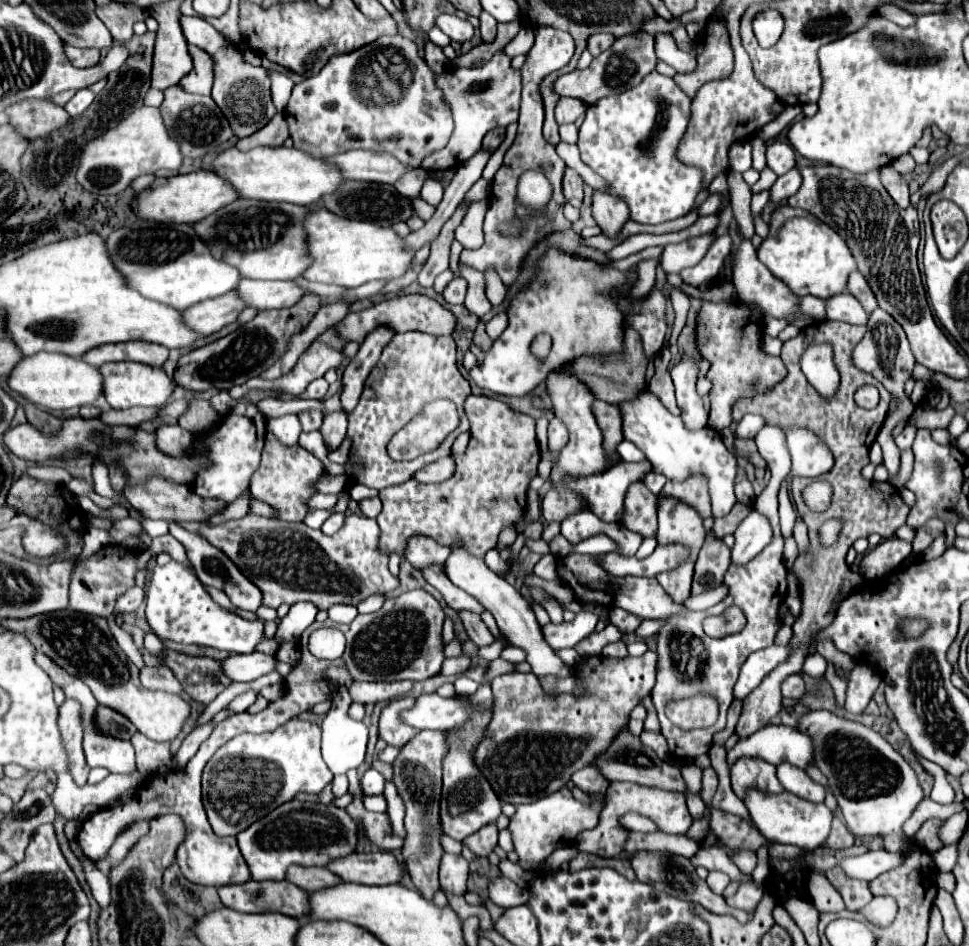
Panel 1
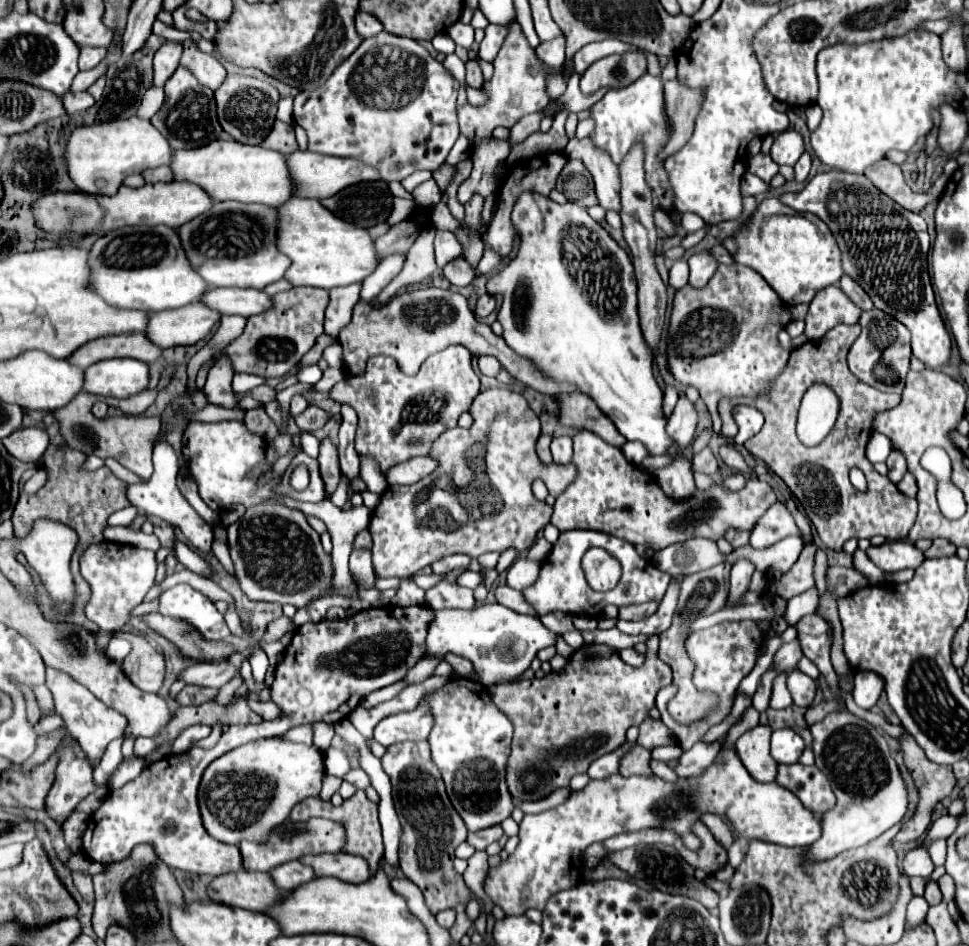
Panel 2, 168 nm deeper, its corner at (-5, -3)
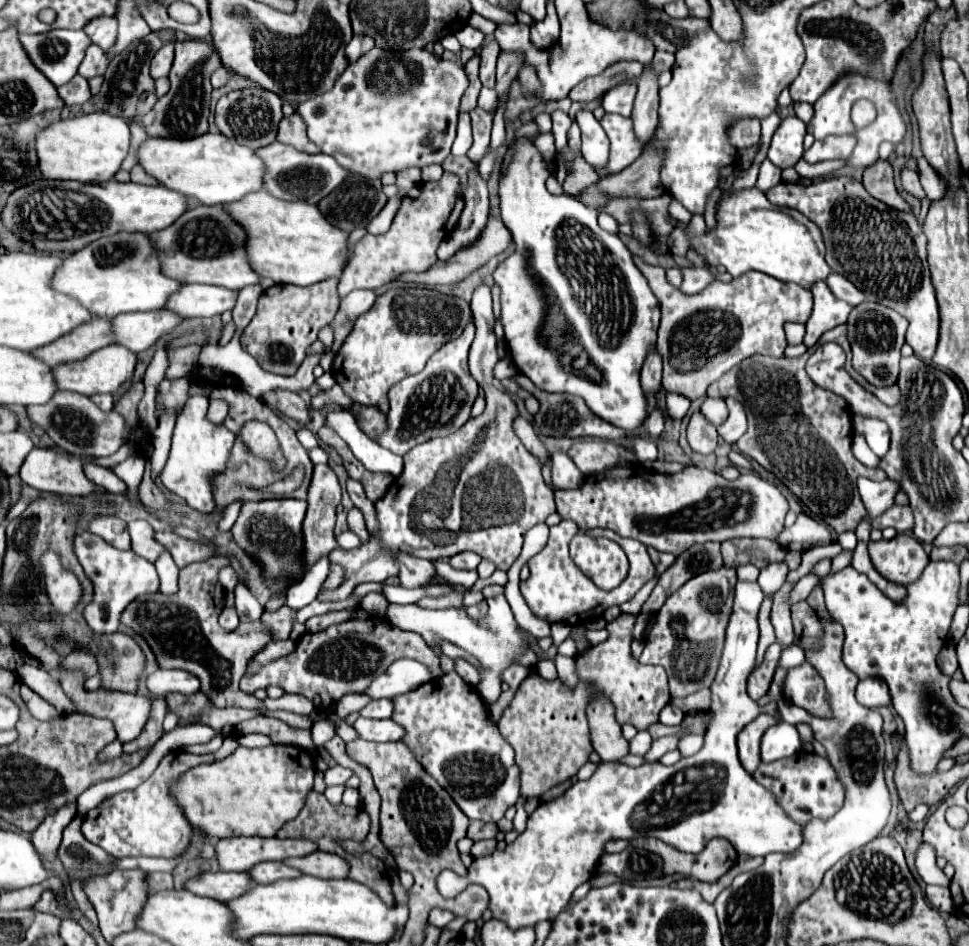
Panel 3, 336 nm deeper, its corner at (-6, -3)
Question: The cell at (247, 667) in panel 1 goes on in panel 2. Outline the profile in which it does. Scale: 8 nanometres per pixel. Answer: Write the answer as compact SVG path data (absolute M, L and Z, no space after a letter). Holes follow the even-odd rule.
M231 662L223 664L193 664L179 672L177 680L183 680L185 684L193 686L209 686L209 688L221 688L235 676L235 666Z

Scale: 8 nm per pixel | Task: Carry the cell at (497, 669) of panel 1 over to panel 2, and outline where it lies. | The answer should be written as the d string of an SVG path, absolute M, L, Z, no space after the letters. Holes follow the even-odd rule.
M419 706L411 712L399 712L383 718L375 726L373 738L383 746L391 746L407 740L425 740L431 728L433 728L433 716L429 708Z

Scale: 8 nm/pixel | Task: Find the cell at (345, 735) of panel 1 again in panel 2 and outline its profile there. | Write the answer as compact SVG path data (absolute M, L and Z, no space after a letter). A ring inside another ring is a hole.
M327 748L323 754L323 764L325 764L325 774L331 776L343 778L349 772L349 760L345 752L339 748Z

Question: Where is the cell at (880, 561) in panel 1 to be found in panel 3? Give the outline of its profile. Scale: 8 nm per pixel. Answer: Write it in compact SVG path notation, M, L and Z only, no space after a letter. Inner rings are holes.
M898 534L892 540L870 542L868 554L874 568L884 578L904 586L914 582L930 562L922 544L908 534Z

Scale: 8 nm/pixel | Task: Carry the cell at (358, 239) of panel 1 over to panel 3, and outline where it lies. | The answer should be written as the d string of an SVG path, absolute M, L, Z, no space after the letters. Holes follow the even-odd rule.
M256 192L254 196L246 196L246 200L238 200L234 204L226 204L250 236L250 262L258 268L262 278L272 278L276 284L294 284L294 286L312 286L322 280L340 278L344 266L350 260L348 248L348 232L332 226L318 206L298 202L286 202L274 198L270 192Z

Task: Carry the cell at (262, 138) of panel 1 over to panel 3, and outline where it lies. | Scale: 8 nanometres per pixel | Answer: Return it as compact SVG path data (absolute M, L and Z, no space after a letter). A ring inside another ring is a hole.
M292 114L290 118L284 118L280 122L280 126L278 126L278 138L276 140L282 142L282 144L290 144L290 146L294 146L294 148L298 148L302 152L308 152L308 154L320 152L316 148L316 144L308 140L308 136L306 136L306 124L302 122L302 118L298 114Z

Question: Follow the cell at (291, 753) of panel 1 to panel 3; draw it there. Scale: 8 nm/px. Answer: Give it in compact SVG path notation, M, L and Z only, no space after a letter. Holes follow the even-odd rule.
M272 744L266 748L240 746L234 754L220 762L202 764L198 768L192 768L190 772L184 772L182 780L174 784L174 796L178 796L178 804L182 804L182 810L186 812L190 824L200 828L206 838L214 842L232 836L272 838L286 822L290 822L302 810L308 792L314 790L314 772L316 768L310 752L302 748L280 744Z

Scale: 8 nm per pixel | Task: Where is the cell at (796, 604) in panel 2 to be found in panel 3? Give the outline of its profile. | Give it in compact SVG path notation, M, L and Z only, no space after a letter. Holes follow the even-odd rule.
M844 550L842 554L838 554L838 556L834 556L834 558L832 558L832 568L830 568L830 574L834 574L834 572L838 572L838 570L846 568L848 564L850 564L850 550Z

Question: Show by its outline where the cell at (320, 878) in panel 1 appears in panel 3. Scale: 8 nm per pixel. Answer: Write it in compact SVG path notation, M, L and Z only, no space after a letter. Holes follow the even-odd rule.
M262 862L250 870L250 876L256 884L272 884L272 882L284 880L284 878L298 878L298 876L302 876L302 872L286 866L284 862Z

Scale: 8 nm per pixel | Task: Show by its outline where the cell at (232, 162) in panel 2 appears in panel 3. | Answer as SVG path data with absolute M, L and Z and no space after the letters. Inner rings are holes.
M206 134L194 140L156 140L148 138L138 150L140 166L160 184L176 190L200 204L230 204L246 194L264 190L266 164L248 146L224 134Z

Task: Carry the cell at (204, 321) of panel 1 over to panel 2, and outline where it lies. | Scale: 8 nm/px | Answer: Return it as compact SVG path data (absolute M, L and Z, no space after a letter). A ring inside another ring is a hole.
M193 302L177 310L149 312L149 332L145 332L145 336L149 336L149 340L159 348L197 344L211 332L219 318L219 312L209 310L201 302Z

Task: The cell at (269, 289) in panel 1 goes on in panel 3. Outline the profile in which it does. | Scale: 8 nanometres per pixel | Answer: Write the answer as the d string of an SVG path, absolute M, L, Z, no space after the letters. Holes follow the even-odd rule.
M186 284L174 300L166 308L174 312L182 312L186 318L196 316L216 316L228 310L234 310L238 294L222 288L222 286L206 286L206 284Z

